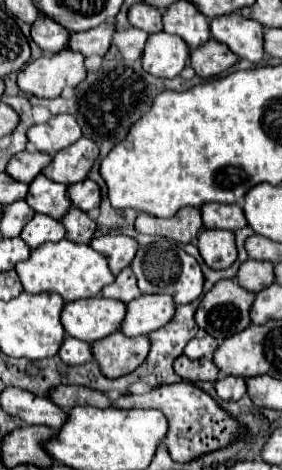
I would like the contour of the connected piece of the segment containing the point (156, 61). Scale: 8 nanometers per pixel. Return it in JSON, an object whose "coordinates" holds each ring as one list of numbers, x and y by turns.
{"coordinates":[[165,31,149,35,141,63,143,69,155,77,177,77,189,61,189,47,177,35,167,35]]}

